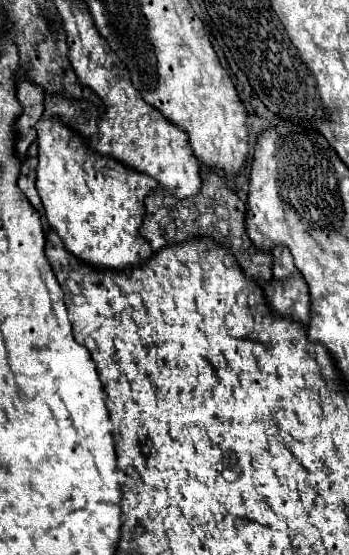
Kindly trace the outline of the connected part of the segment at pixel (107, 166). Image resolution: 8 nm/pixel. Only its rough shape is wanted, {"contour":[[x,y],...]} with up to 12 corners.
{"contour":[[35,125],[37,191],[65,249],[97,271],[153,257],[157,181]]}

